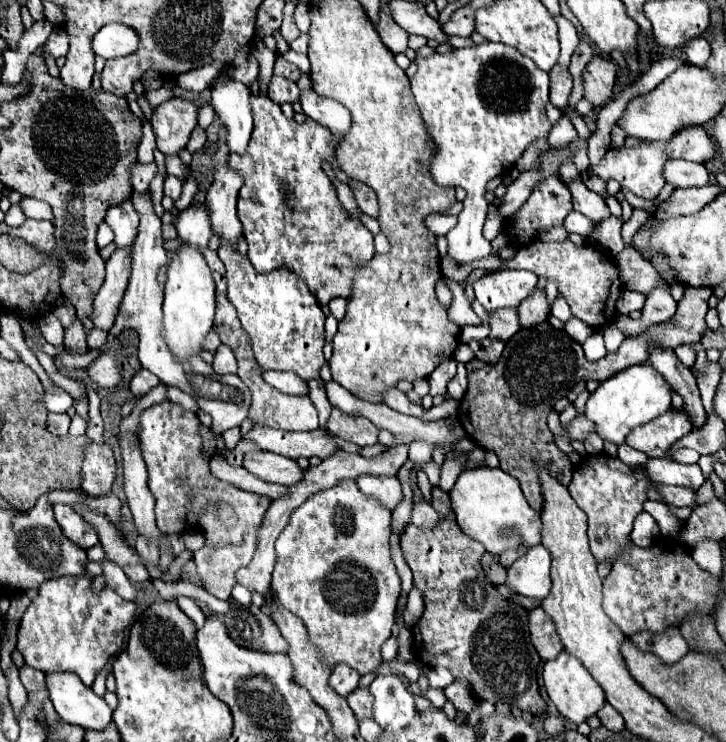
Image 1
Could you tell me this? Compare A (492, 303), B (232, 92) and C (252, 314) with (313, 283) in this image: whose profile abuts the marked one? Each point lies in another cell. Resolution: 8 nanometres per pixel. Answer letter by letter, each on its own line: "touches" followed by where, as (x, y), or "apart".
A: apart
B: touches (252, 128)
C: touches (291, 270)

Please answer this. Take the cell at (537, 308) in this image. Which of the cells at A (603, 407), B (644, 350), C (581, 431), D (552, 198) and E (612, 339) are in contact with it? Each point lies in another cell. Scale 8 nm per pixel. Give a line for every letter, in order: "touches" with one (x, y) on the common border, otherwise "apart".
A: apart
B: touches (534, 325)
C: apart
D: apart
E: apart

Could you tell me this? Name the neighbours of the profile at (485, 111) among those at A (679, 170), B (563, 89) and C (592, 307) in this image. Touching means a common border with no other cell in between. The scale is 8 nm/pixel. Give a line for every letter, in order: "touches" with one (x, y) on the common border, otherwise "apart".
A: apart
B: touches (549, 87)
C: touches (467, 262)

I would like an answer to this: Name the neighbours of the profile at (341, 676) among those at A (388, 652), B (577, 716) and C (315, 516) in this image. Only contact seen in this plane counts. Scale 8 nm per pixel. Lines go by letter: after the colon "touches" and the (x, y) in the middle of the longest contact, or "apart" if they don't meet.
A: apart
B: apart
C: touches (348, 667)

